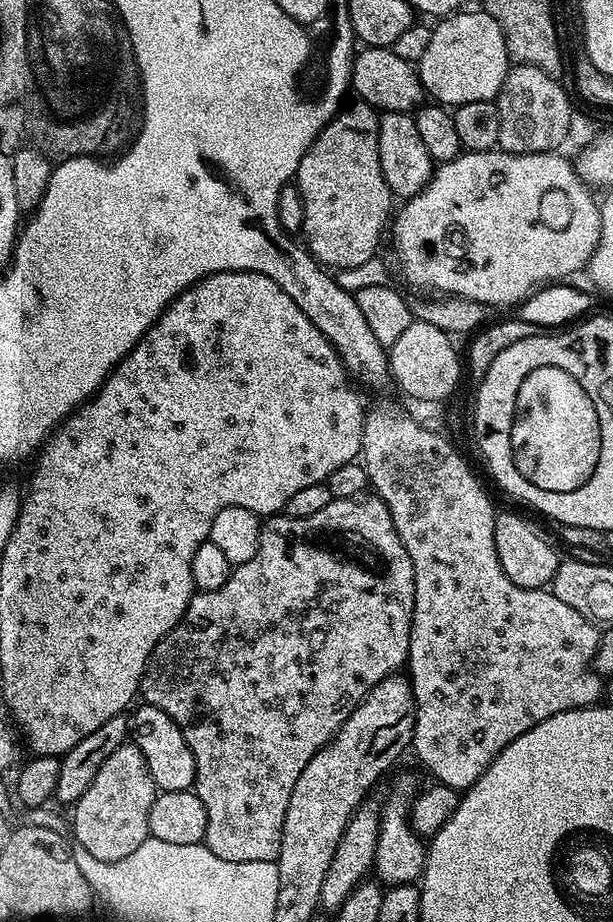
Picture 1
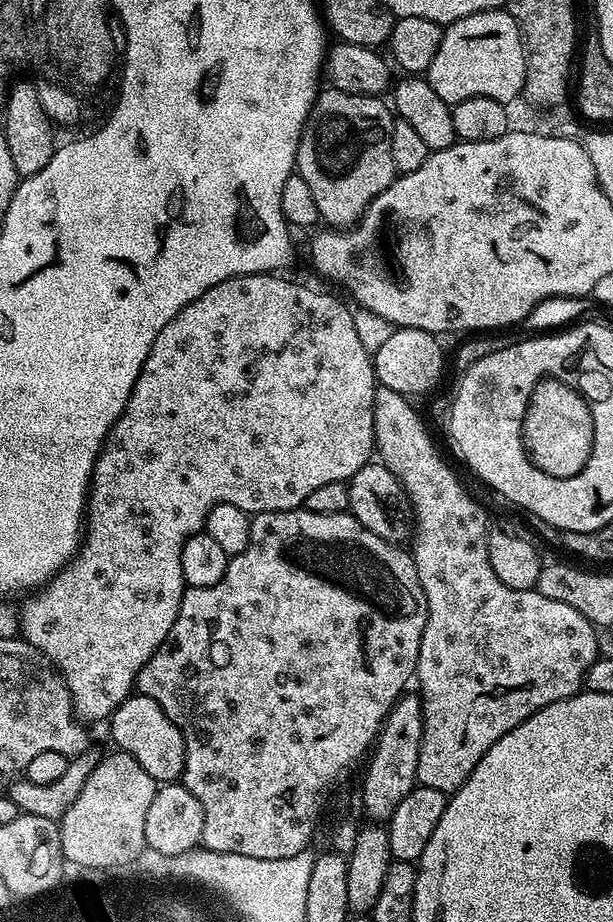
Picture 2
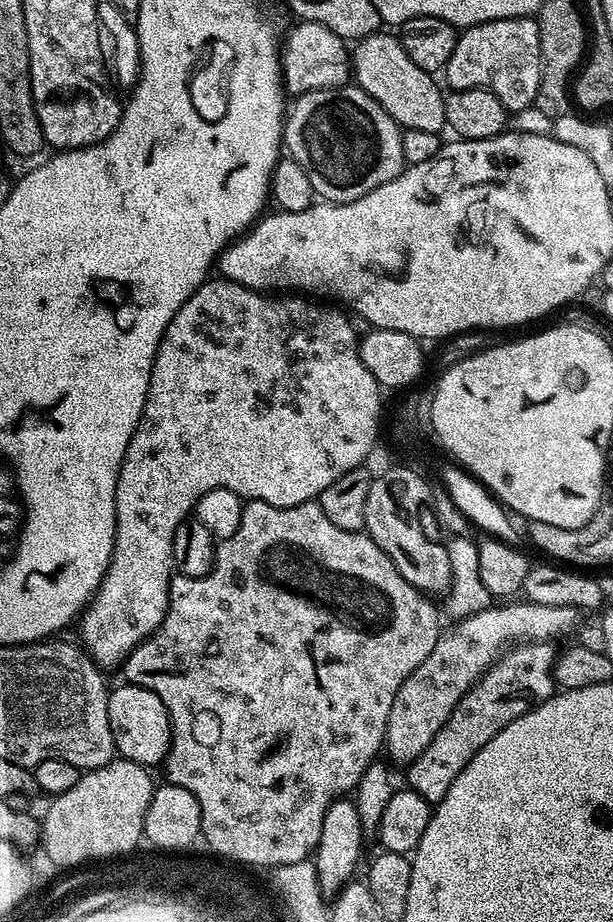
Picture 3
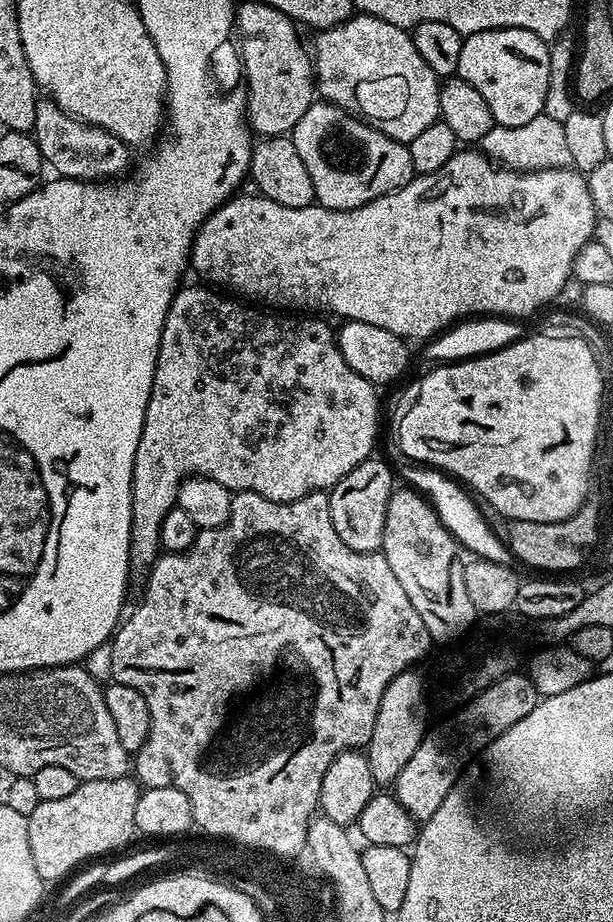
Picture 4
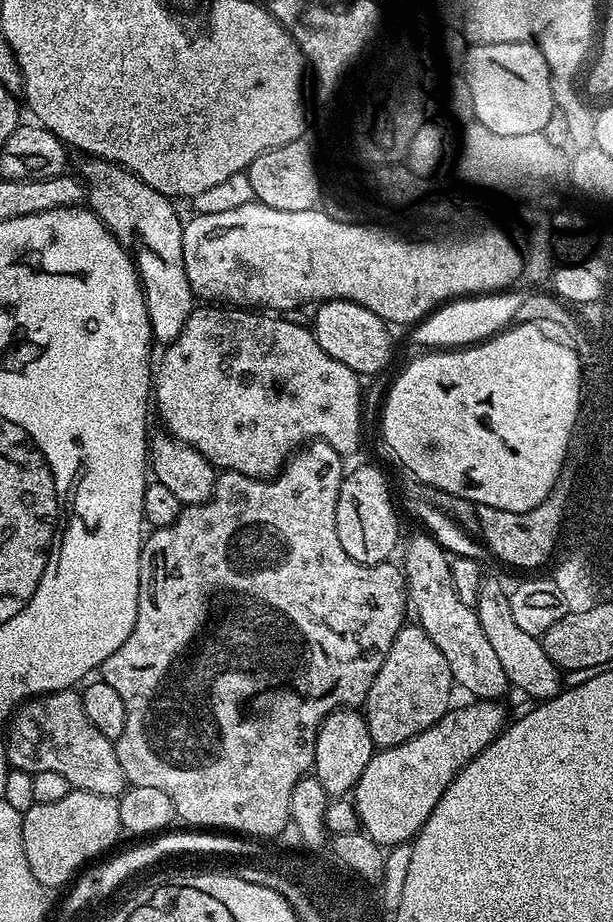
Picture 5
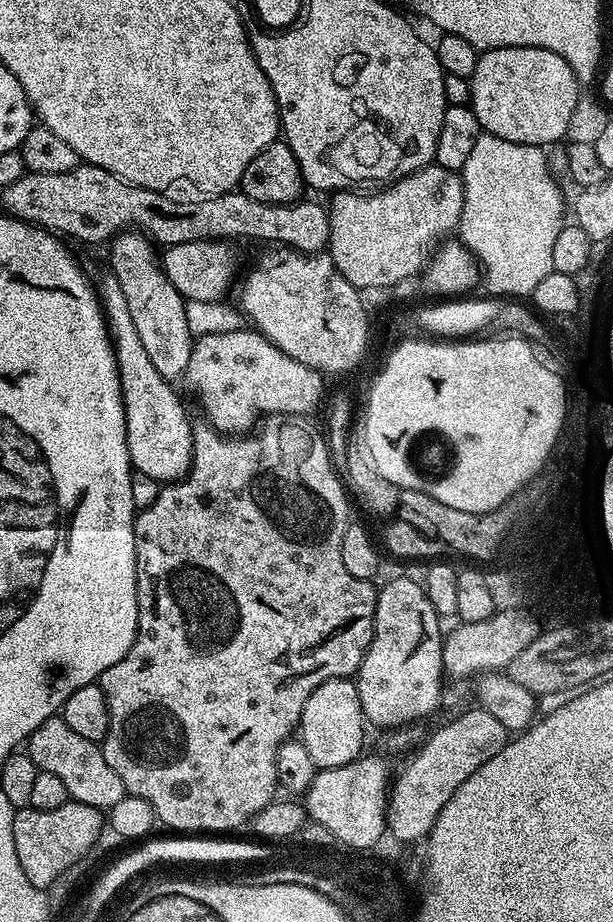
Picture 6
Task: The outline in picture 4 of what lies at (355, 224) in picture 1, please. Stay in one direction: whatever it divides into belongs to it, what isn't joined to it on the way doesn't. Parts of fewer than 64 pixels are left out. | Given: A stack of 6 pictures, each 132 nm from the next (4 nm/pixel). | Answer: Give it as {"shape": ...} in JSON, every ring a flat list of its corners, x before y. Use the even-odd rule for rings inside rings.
{"shape":[[323,98,317,99,308,107,306,114,298,120,290,135,294,146,298,146,302,162,306,162,306,170,310,173,310,182,314,182,314,194,319,207,331,208,334,212,354,210,374,198,382,198,386,194,397,192,412,181,414,173,407,144,382,134,382,130,369,124,367,119,353,114,347,108,329,104]]}

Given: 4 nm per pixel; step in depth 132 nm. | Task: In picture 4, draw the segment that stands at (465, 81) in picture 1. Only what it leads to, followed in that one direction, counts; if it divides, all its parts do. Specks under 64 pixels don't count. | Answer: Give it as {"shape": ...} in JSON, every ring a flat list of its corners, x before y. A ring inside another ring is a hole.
{"shape":[[495,28,473,32,464,37,462,54,458,57,456,76,468,82,485,98,496,124,526,126,530,118,538,118,544,111,546,94,550,86,550,44,530,30,521,28]]}

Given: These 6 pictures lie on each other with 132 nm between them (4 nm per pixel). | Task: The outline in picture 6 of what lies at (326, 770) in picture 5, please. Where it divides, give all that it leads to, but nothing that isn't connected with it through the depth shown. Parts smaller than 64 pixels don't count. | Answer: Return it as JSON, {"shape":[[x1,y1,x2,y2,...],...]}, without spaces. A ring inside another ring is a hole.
{"shape":[[334,678,322,682,322,686,306,698,306,706,300,715,298,738,306,746,310,758,314,758,317,769,337,768,346,766,365,751,364,728,366,721,362,702,358,702,355,679]]}

